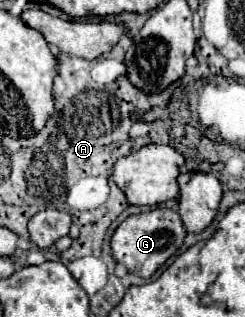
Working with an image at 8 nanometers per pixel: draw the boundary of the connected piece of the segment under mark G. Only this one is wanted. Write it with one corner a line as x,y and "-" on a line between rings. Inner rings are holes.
154,208
150,212
126,218
116,228
116,232
112,234
110,248
112,248
112,256
118,264
126,266
128,272
148,280
182,246
184,236
186,236
184,224
182,224
180,216
174,210

